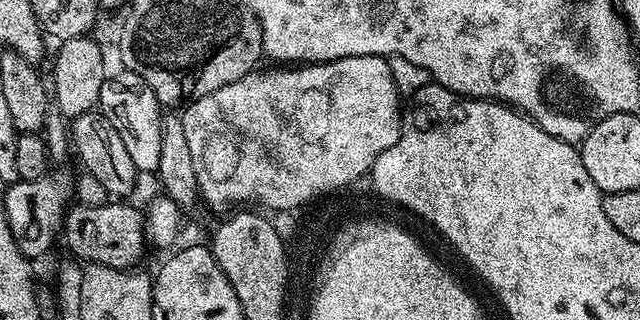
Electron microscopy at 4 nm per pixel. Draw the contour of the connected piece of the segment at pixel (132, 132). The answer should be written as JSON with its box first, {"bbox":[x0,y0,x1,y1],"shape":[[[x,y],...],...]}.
{"bbox":[99,70,163,171],"shape":[[[118,70],[118,75],[110,74],[99,93],[99,110],[115,125],[115,130],[127,149],[131,161],[135,161],[138,171],[156,171],[159,165],[159,151],[162,144],[161,120],[163,108],[155,97],[151,85],[143,81],[133,71]]]}

